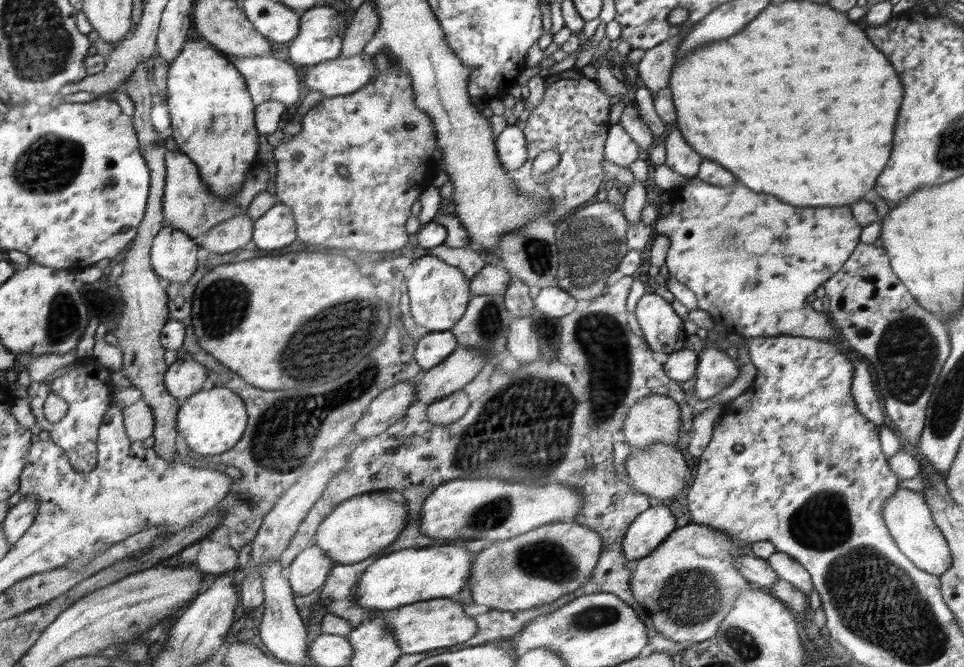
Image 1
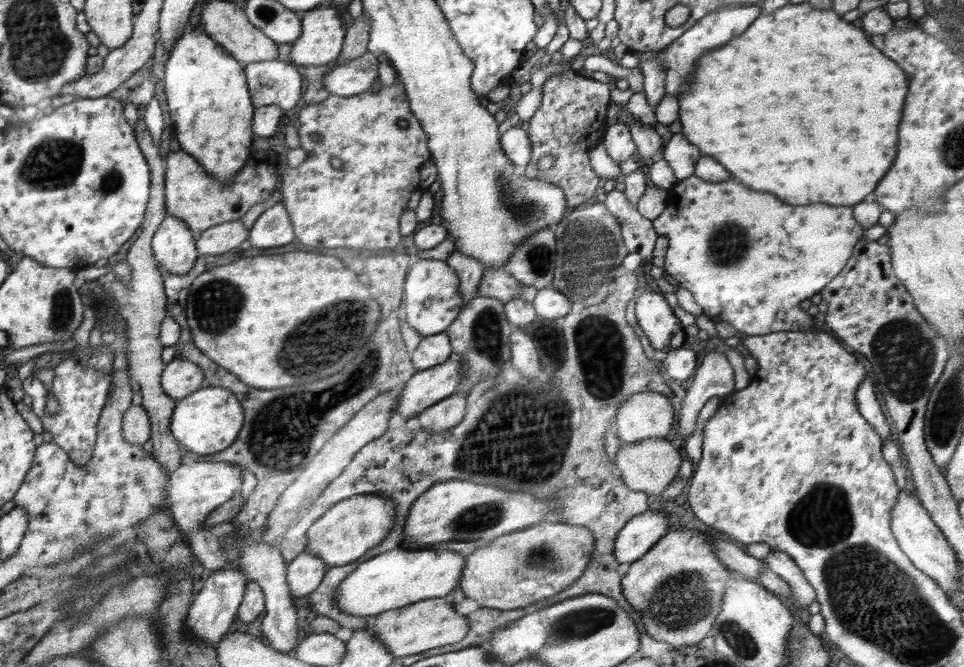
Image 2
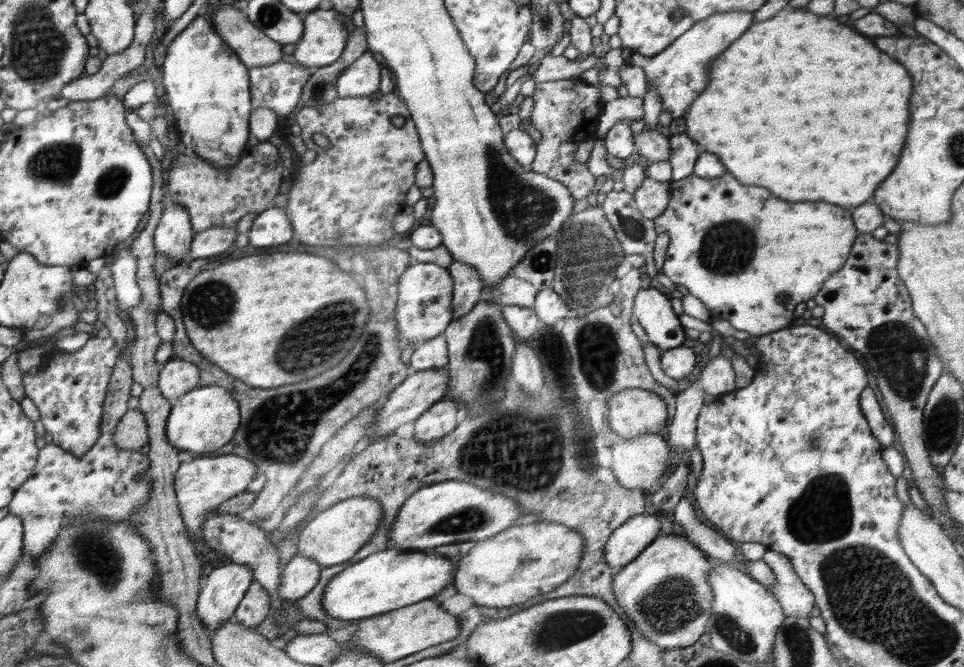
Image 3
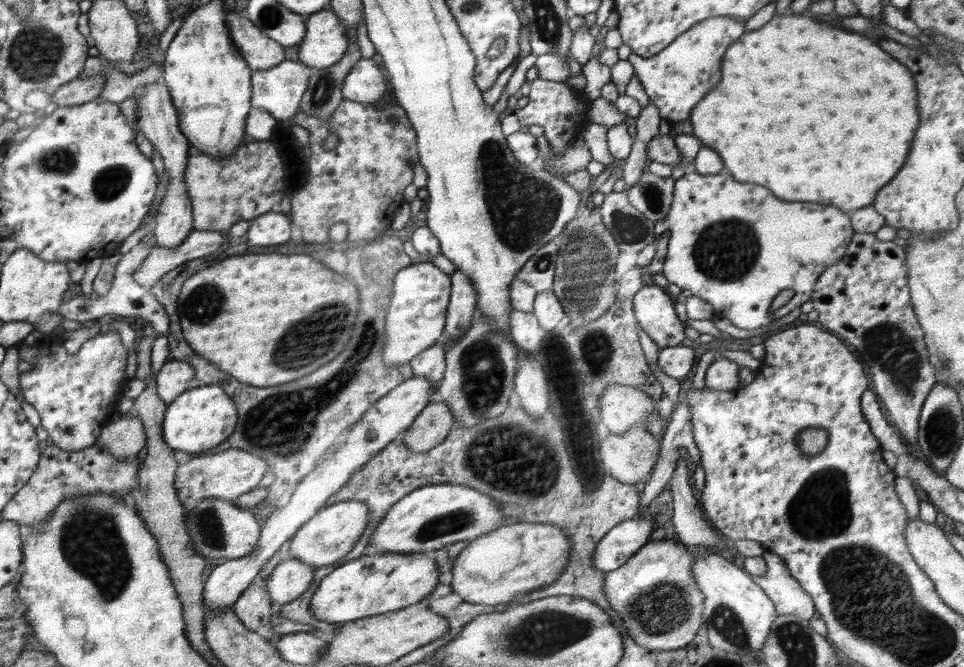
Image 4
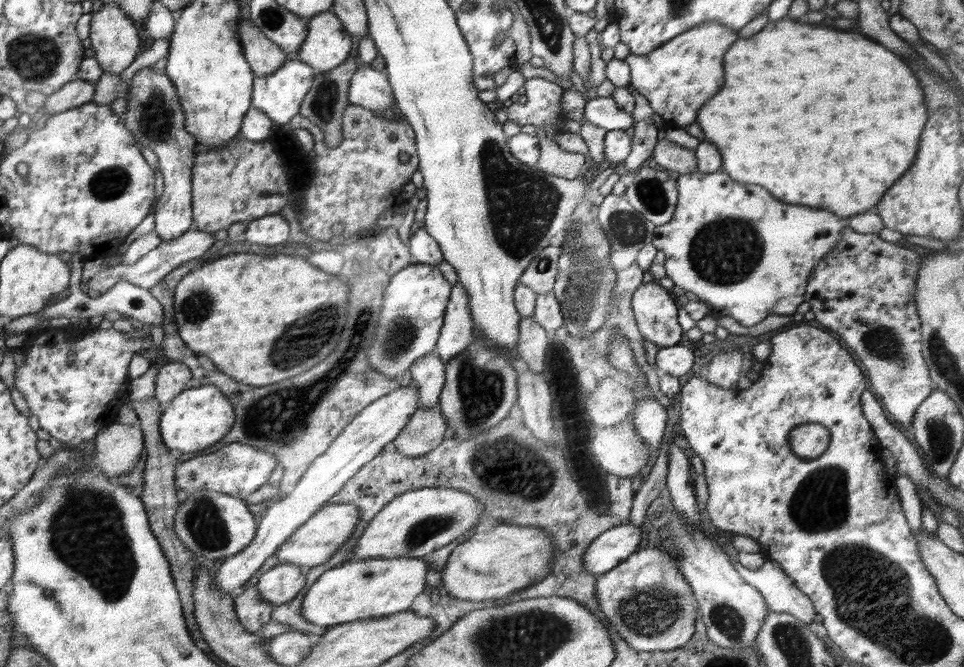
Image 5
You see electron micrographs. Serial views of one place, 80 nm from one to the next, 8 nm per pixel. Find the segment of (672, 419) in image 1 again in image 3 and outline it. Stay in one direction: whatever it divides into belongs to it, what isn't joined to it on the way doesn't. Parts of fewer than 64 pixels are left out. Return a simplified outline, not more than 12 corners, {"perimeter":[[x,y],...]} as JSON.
{"perimeter":[[624,389],[608,402],[606,425],[617,438],[662,434],[666,403]]}

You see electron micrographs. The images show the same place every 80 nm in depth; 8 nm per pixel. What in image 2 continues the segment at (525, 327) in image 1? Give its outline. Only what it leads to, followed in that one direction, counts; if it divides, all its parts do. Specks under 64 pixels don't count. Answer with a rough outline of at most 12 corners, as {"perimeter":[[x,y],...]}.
{"perimeter":[[516,328],[509,336],[512,364],[534,379],[541,369],[535,342]]}

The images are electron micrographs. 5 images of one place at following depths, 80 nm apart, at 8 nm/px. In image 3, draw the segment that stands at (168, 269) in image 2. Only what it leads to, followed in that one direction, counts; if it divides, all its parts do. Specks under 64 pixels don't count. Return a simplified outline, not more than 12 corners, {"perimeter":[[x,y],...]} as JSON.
{"perimeter":[[173,203],[153,243],[157,254],[181,263],[194,235],[189,212]]}

